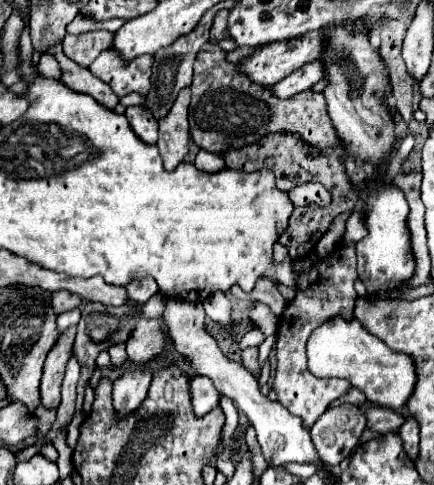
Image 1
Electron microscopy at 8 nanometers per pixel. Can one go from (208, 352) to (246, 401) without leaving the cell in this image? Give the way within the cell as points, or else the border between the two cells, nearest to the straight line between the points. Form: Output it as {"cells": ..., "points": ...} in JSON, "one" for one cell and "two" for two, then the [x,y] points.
{"cells":"one","points":[[230,376]]}

